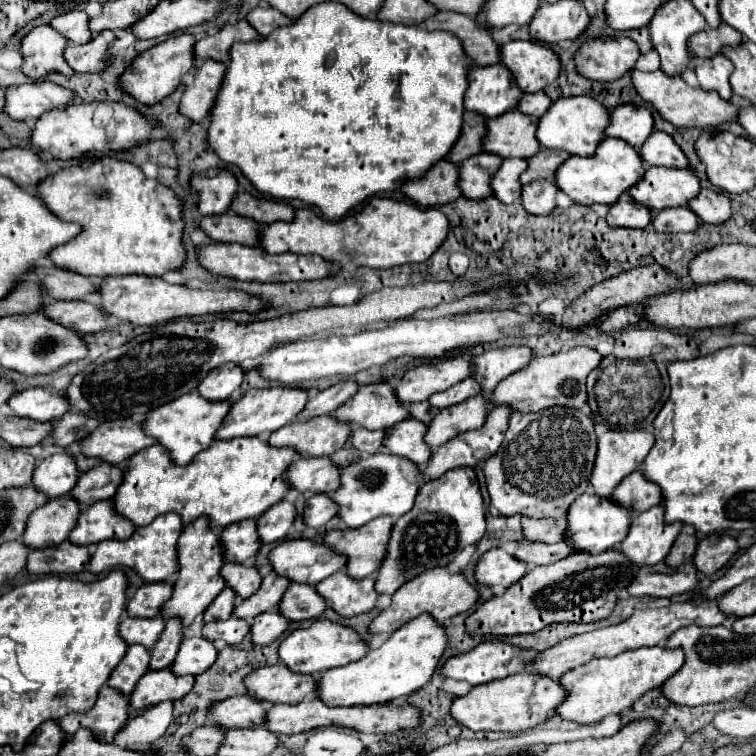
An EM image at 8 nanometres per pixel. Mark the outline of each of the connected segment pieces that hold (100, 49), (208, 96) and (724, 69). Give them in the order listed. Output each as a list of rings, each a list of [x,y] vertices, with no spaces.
[[[102,31],[86,45],[70,43],[64,53],[68,65],[78,73],[102,73],[108,67],[108,49],[114,39],[112,31]]]
[[[204,61],[204,65],[196,71],[194,85],[186,87],[182,101],[180,101],[180,113],[186,117],[202,123],[210,117],[210,111],[214,107],[216,95],[222,87],[222,79],[226,75],[226,65],[218,61]]]
[[[724,55],[712,57],[712,59],[704,59],[698,63],[696,75],[698,81],[702,85],[702,89],[712,89],[716,91],[724,101],[730,101],[732,97],[732,89],[730,89],[730,75],[734,71],[734,65],[730,59],[726,59]]]

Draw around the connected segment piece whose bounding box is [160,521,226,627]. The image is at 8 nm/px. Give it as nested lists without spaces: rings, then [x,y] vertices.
[[[194,521],[194,525],[188,525],[178,543],[178,577],[172,585],[172,597],[166,601],[160,609],[162,619],[178,617],[184,627],[188,627],[196,615],[204,613],[204,609],[214,601],[216,593],[220,593],[226,585],[222,583],[222,577],[218,575],[218,569],[222,567],[222,547],[218,545],[218,535],[212,529],[206,529],[204,521]]]

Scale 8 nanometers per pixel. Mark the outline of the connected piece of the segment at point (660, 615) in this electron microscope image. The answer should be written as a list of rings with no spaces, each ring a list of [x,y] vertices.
[[[706,601],[706,605],[690,605],[686,603],[674,603],[670,607],[664,609],[638,609],[634,611],[624,623],[612,625],[612,627],[604,627],[604,629],[596,629],[590,633],[582,633],[570,639],[560,641],[558,645],[540,651],[532,661],[530,661],[530,671],[538,673],[542,677],[550,677],[550,679],[558,679],[564,671],[574,669],[578,665],[584,665],[586,661],[594,659],[594,657],[614,657],[618,653],[624,653],[626,649],[638,649],[638,647],[656,647],[656,645],[664,645],[666,637],[670,633],[674,633],[680,627],[686,625],[700,625],[700,627],[712,627],[712,625],[722,625],[728,617],[722,615],[722,611],[718,609],[716,601]]]

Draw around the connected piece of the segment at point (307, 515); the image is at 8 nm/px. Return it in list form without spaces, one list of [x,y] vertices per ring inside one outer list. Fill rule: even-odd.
[[[312,495],[304,503],[304,525],[318,529],[326,525],[334,517],[334,513],[338,513],[338,509],[334,509],[334,501],[330,501],[328,495]]]

